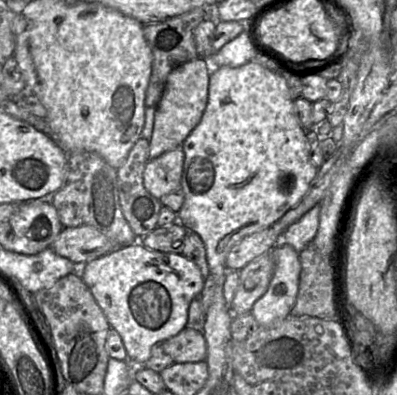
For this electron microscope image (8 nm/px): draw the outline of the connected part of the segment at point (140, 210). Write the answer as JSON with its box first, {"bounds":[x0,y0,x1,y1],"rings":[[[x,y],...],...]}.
{"bounds":[118,137,163,238],"rings":[[[143,137],[139,138],[130,150],[125,162],[118,169],[118,189],[121,209],[123,211],[124,217],[126,218],[130,227],[138,238],[144,238],[158,227],[158,219],[160,211],[163,207],[163,204],[161,203],[160,199],[153,196],[144,186],[144,170],[148,160],[150,159],[149,150],[150,141]]]}

